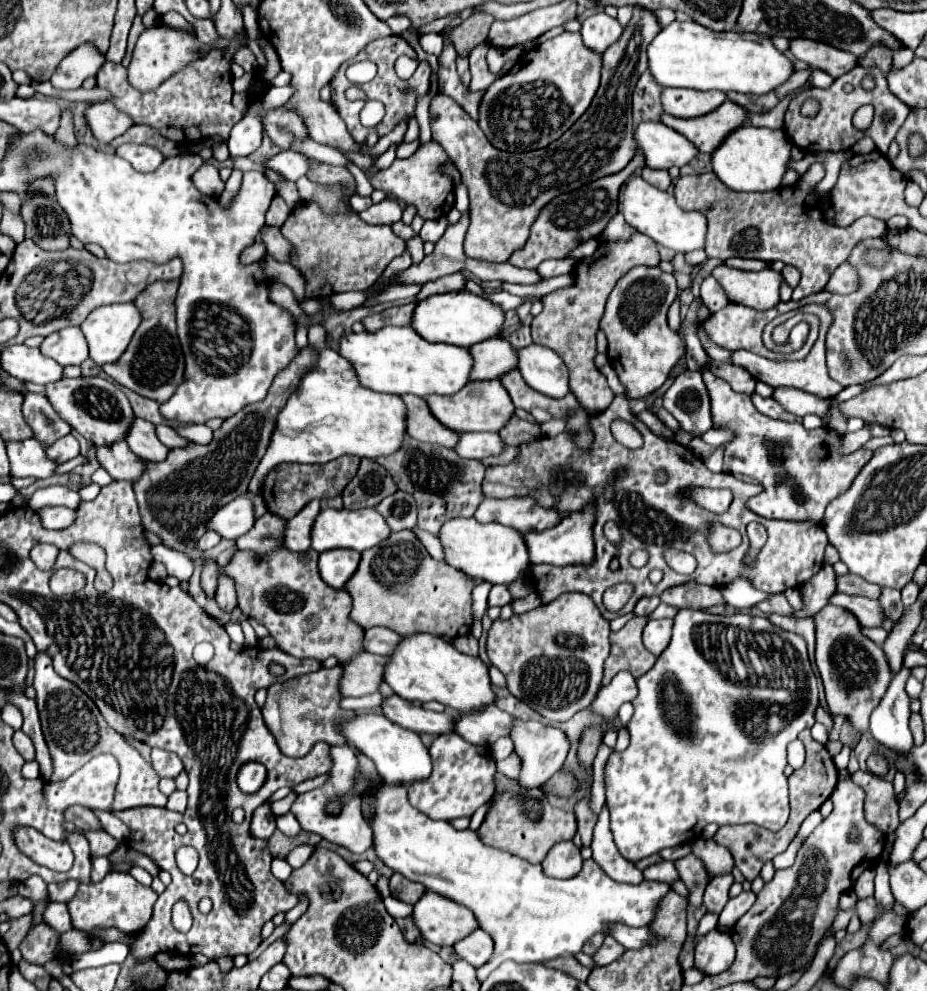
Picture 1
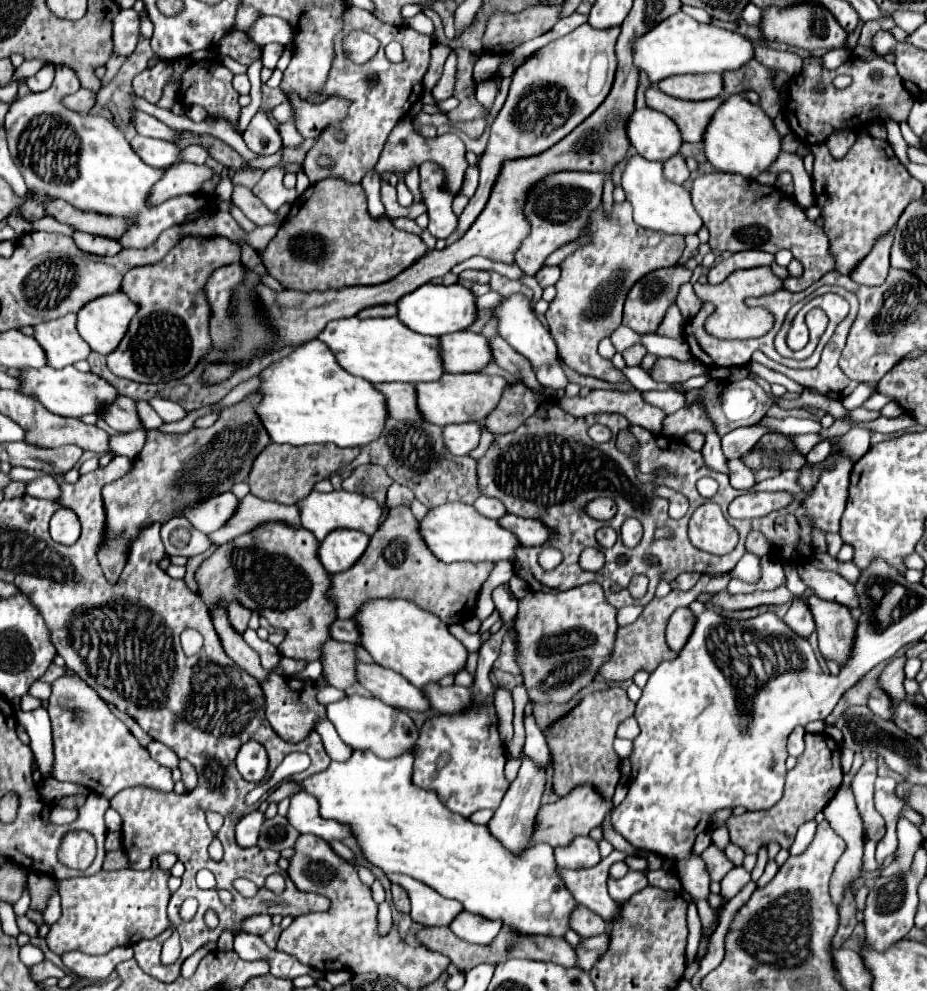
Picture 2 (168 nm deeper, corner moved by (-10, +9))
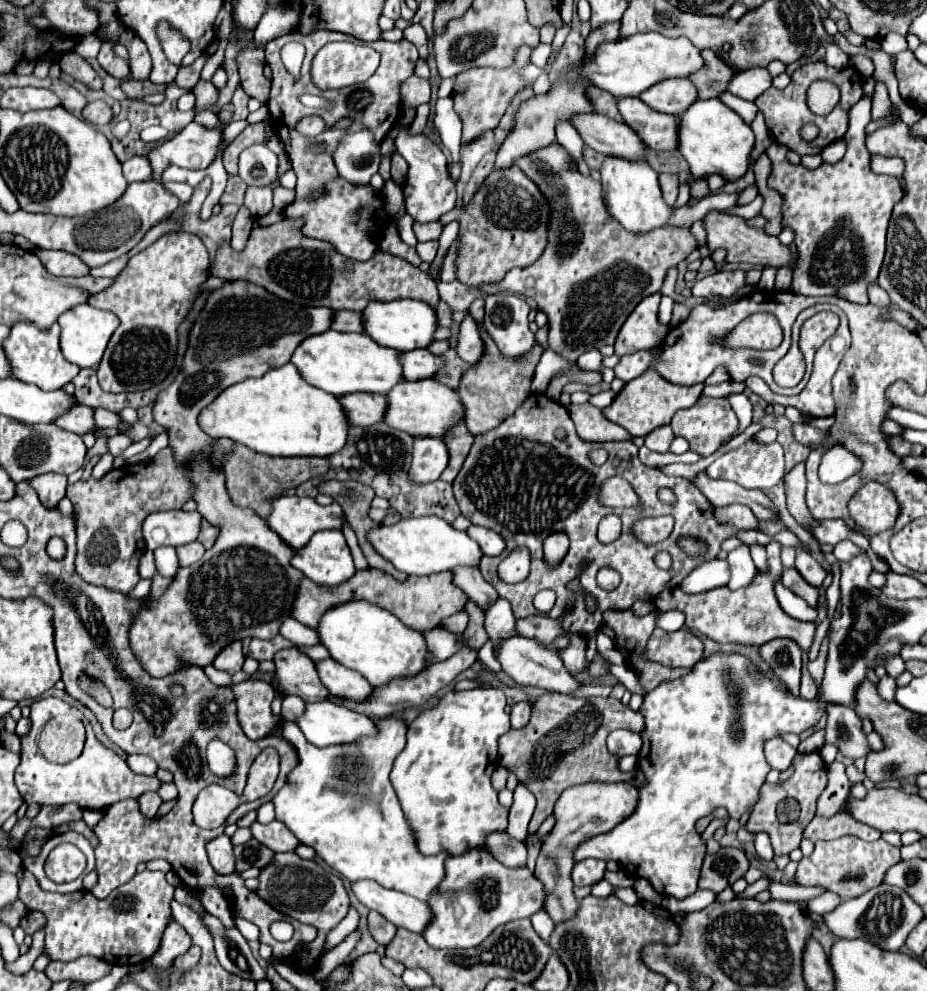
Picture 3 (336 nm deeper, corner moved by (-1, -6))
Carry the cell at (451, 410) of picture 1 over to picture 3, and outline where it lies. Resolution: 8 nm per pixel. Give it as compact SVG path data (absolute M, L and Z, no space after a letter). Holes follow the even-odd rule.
M422 379L422 381L402 381L398 383L388 395L388 411L386 411L386 425L406 431L414 437L420 435L432 435L432 437L444 437L454 423L460 423L464 419L464 405L460 403L458 391L438 383L436 379Z

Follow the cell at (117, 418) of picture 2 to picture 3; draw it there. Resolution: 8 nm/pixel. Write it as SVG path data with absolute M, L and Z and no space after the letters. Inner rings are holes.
M76 405L76 407L72 407L66 415L58 417L54 423L56 423L58 427L62 427L62 429L66 429L66 431L72 431L72 433L78 433L78 435L84 435L84 433L96 429L94 409L92 409L92 407L86 407L86 405Z

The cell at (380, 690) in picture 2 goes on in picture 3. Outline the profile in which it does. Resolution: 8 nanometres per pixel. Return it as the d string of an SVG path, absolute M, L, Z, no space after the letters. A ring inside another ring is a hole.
M334 659L318 661L316 669L318 669L322 683L336 697L362 703L364 699L370 699L374 693L374 687L360 673L336 663Z

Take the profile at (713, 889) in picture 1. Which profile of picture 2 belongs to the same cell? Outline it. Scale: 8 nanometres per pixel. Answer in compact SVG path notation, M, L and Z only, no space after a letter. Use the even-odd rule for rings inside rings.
M729 842L729 844L725 846L725 854L729 856L729 860L735 862L735 866L741 866L741 864L743 864L743 856L745 856L745 852L743 852L737 844Z

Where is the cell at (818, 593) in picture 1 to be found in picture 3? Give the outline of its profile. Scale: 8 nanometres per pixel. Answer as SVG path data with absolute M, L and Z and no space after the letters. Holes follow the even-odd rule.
M772 639L760 647L760 655L774 675L786 683L794 693L800 687L800 663L802 651L792 639Z

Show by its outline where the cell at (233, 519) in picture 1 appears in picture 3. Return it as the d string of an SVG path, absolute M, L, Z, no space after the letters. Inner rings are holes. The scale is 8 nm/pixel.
M158 511L144 521L144 539L150 551L164 545L192 543L200 535L202 517L198 511Z

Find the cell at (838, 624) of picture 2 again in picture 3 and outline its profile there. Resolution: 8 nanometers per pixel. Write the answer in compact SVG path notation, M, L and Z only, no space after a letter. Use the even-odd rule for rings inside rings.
M770 541L766 545L766 553L768 553L768 565L770 565L770 573L758 573L758 577L754 579L754 583L746 589L738 589L738 591L730 591L728 587L718 587L706 593L698 593L698 595L688 595L680 589L674 591L662 591L654 603L660 609L678 609L686 615L686 627L690 631L702 633L714 641L722 641L722 643L744 643L744 645L762 645L774 637L790 637L794 639L804 651L810 649L814 635L816 635L816 627L818 623L812 621L798 621L790 615L786 615L782 611L782 607L778 605L776 597L774 597L774 579L780 577L782 573L782 561L780 561L780 551L782 545L778 541Z

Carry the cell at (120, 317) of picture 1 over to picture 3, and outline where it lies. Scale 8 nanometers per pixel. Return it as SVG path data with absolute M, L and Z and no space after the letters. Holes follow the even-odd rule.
M78 305L70 311L66 311L64 315L60 315L58 323L62 327L62 337L60 337L62 355L78 367L98 367L98 363L106 351L108 339L112 337L112 333L120 325L120 321L116 319L114 313L94 309L92 305Z

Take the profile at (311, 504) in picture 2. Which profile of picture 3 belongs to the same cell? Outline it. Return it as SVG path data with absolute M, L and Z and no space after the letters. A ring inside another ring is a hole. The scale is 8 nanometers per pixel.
M284 495L280 499L274 501L272 505L272 515L266 519L266 523L270 525L272 531L276 531L290 547L306 547L308 539L322 529L338 529L342 531L344 527L344 511L338 503L332 503L328 507L318 505L314 499L310 497L296 497L296 495Z

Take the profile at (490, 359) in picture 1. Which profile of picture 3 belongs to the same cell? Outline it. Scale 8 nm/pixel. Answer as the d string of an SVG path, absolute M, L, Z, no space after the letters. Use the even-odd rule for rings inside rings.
M416 349L408 351L402 357L404 365L404 377L408 381L420 381L420 379L434 379L436 373L446 365L442 355L434 355L428 349Z

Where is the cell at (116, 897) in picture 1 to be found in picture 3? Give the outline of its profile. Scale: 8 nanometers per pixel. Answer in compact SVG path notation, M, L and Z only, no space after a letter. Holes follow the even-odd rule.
M18 871L18 881L20 881L20 901L32 909L32 911L40 911L46 915L46 941L44 941L44 955L50 957L50 961L74 961L78 957L84 955L92 955L98 959L104 959L110 965L138 965L144 963L146 959L150 959L158 947L160 947L160 939L164 933L164 927L168 923L168 919L172 917L170 913L170 901L174 895L174 887L168 885L164 873L160 871L144 871L138 873L132 881L120 885L118 889L114 889L106 899L96 899L90 891L76 891L76 893L48 893L44 889L40 889L38 879L28 873L28 871Z

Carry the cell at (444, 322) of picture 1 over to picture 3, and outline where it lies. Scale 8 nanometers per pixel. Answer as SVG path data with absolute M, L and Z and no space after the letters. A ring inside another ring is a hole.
M400 299L400 301L372 301L364 309L364 327L366 333L380 345L392 347L398 351L412 351L420 347L428 347L434 341L434 333L438 329L438 315L424 301Z

